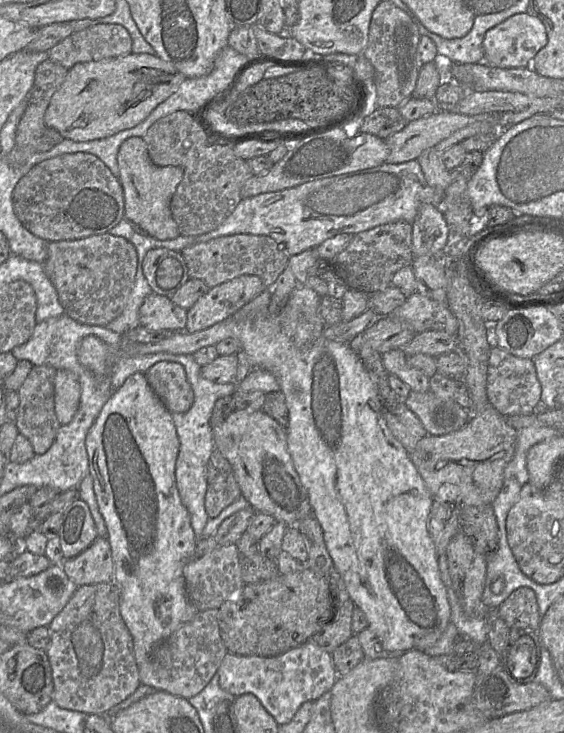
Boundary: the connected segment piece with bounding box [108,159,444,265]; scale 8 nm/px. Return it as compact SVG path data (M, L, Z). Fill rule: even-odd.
M418 160L380 166L342 175L322 178L280 191L262 193L242 198L234 211L216 229L198 236L179 235L168 240L158 240L135 231L126 218L108 233L131 242L137 252L138 263L143 264L146 253L164 247L180 252L191 245L213 238L236 234L265 235L271 237L285 254L292 256L314 249L323 241L338 234L355 235L376 226L396 221L412 224L424 203L440 206L444 199L442 189L434 189L426 181Z

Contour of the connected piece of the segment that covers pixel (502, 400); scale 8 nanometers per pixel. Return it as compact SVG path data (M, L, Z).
M493 346L490 348L486 393L489 403L502 416L529 415L540 408L541 385L532 359L516 357Z

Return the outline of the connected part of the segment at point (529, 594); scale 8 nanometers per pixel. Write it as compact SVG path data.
M527 587L514 590L496 609L509 628L537 631L541 615L535 593Z

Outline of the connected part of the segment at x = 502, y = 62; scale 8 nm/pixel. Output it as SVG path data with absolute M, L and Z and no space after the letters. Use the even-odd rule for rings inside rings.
M517 13L489 29L483 39L484 62L496 68L527 68L537 52L548 42L541 20L533 15Z

